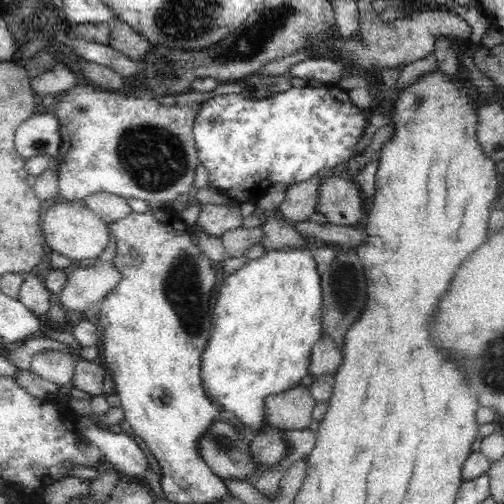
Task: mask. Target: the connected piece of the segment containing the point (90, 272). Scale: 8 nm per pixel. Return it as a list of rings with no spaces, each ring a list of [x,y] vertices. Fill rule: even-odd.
[[[98,260],[98,263],[94,267],[82,268],[75,266],[67,271],[64,286],[60,289],[60,306],[65,312],[84,312],[88,310],[90,304],[96,304],[100,302],[111,288],[116,286],[119,281],[119,274],[112,267],[112,260],[109,262],[102,262]]]

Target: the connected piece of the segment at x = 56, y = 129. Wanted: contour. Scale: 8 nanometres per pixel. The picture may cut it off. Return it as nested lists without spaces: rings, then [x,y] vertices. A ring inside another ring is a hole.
[[[52,113],[34,114],[14,133],[16,154],[24,160],[36,155],[57,156],[60,143],[60,124]]]

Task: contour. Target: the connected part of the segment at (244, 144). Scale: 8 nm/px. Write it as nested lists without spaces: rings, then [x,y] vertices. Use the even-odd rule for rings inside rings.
[[[338,85],[325,87],[292,87],[262,100],[250,100],[241,93],[212,93],[198,106],[194,116],[193,139],[197,159],[207,172],[207,187],[230,200],[256,205],[274,184],[300,184],[320,170],[330,174],[343,169],[356,154],[356,146],[367,126],[368,110],[359,110],[348,99],[347,91]]]

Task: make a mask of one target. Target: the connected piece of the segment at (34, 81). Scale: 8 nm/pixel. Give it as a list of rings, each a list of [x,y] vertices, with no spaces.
[[[62,63],[54,65],[50,72],[30,79],[34,94],[42,96],[57,96],[72,87],[76,87],[76,84],[82,84],[83,81],[82,77],[74,74],[70,68]]]

